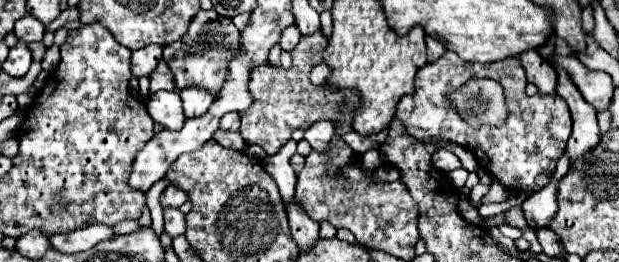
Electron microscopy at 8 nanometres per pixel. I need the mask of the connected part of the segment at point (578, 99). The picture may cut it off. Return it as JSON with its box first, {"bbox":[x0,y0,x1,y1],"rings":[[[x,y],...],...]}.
{"bbox":[557,71,601,165],"rings":[[[557,71],[559,73],[559,97],[563,97],[569,105],[571,117],[573,117],[573,133],[569,137],[567,143],[567,155],[571,165],[587,155],[591,149],[597,147],[597,143],[601,141],[601,131],[597,125],[597,111],[577,93],[577,87],[573,85],[573,81],[569,81],[565,71]]]}

